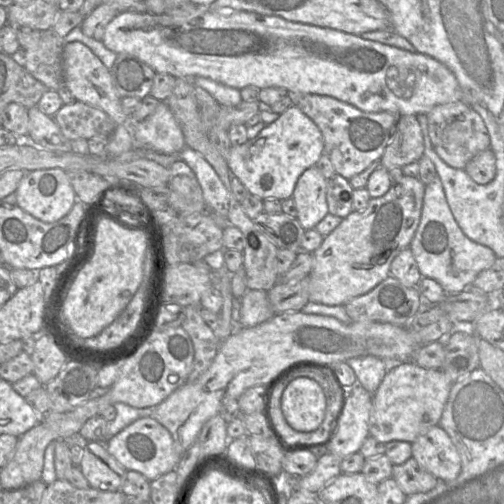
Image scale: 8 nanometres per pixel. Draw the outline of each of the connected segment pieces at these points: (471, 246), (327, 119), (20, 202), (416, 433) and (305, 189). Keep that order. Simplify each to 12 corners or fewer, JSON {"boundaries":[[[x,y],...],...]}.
{"boundaries":[[[438,174],[409,248],[422,277],[469,289],[497,259],[461,230]],[[288,93],[350,180],[380,161],[398,116]],[[60,168],[26,172],[17,206],[45,223],[77,201]],[[412,360],[373,393],[369,435],[412,443],[439,425],[453,382]],[[312,166],[292,198],[297,219],[314,229],[329,213],[327,180]]]}

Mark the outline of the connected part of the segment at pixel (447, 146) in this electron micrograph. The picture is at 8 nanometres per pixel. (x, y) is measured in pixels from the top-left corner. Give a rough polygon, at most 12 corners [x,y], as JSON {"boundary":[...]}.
{"boundary":[[464,101],[426,117],[435,152],[465,169],[491,147],[484,120]]}

